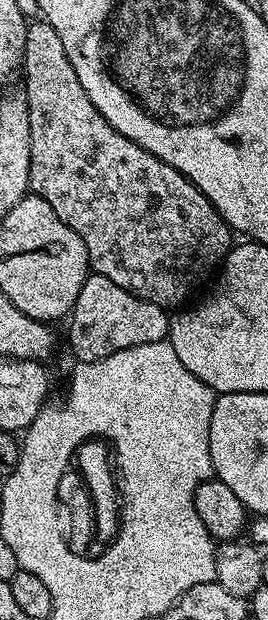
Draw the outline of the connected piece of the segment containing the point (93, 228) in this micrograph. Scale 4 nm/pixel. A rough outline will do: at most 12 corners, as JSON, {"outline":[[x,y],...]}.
{"outline":[[32,20],[30,192],[171,311],[233,230],[85,95]]}

